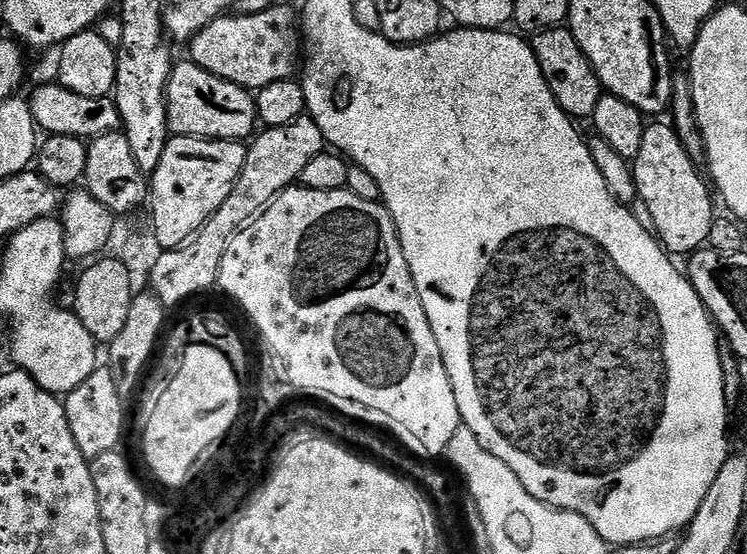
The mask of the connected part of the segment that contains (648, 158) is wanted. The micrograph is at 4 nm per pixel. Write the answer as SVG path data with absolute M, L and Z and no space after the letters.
M652 122L645 127L642 150L638 150L638 158L632 164L632 173L636 175L636 194L639 203L644 203L644 208L652 219L651 227L655 235L676 258L687 257L707 245L714 219L713 193L710 191L709 181L702 172L700 177L696 168L699 168L697 161L690 158L671 123Z

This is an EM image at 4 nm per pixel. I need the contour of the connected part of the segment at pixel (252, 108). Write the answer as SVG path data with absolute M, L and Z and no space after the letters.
M177 63L168 79L166 95L168 130L172 136L197 136L203 140L244 142L257 131L258 117L253 93L234 82L202 70L197 64Z

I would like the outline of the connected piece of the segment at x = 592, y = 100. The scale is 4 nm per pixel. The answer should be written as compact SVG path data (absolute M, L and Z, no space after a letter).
M567 26L548 28L545 32L535 33L530 43L538 58L538 66L550 86L550 94L554 94L560 109L577 121L587 121L594 114L594 106L598 106L602 89L596 71L590 66L586 54L582 54L582 46L578 46L574 34Z

